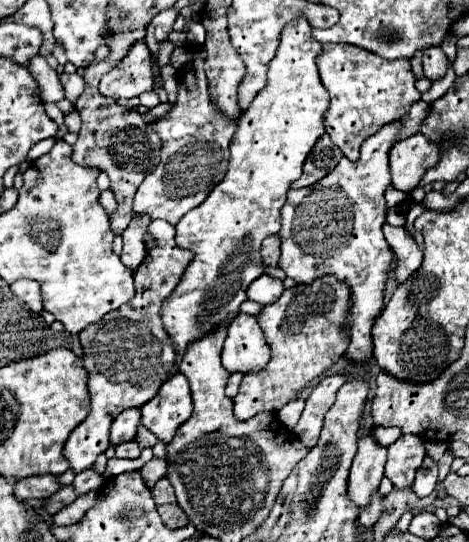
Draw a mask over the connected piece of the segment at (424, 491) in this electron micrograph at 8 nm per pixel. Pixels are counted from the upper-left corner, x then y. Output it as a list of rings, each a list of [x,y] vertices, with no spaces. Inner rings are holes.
[[[426,455],[422,461],[422,469],[418,469],[416,473],[412,489],[418,493],[418,497],[426,497],[432,493],[436,483],[438,483],[438,463],[430,455]]]

